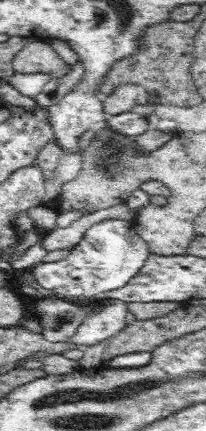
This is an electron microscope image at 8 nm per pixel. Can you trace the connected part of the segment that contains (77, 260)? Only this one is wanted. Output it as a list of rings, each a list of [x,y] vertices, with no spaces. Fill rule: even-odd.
[[[109,219],[95,224],[85,231],[80,242],[75,247],[71,248],[69,256],[65,260],[59,262],[38,263],[31,268],[31,276],[37,284],[45,290],[51,290],[51,296],[37,297],[35,304],[35,320],[39,325],[41,334],[51,342],[67,342],[77,332],[78,326],[83,325],[86,318],[91,314],[101,313],[106,309],[105,300],[110,300],[109,294],[119,289],[123,289],[145,266],[150,258],[151,252],[147,242],[144,242],[141,236],[135,230],[135,222],[126,220]],[[85,298],[87,304],[75,304],[73,300]]]

